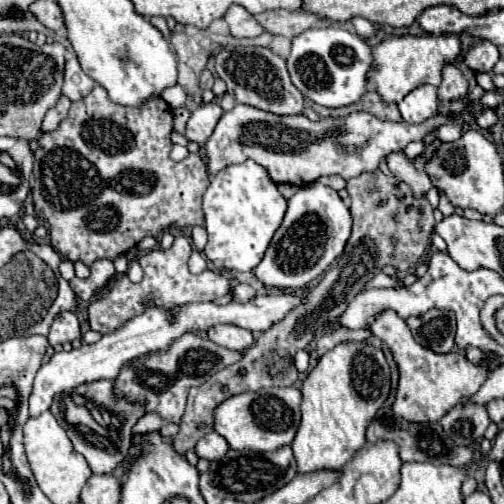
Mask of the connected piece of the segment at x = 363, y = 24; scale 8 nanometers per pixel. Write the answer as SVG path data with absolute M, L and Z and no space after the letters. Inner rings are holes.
M353 18L353 20L351 20L351 24L353 24L353 28L357 30L357 34L359 34L359 36L363 36L363 38L373 38L373 36L377 34L377 28L375 28L369 20Z

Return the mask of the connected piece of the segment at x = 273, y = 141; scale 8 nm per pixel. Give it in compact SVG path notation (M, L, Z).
M237 104L231 112L225 112L215 132L205 144L207 170L215 176L219 170L231 164L241 164L253 158L259 166L265 166L269 178L277 184L309 186L321 176L339 174L349 180L361 172L377 170L379 162L391 152L403 152L409 142L421 142L429 132L447 122L447 116L435 114L421 124L379 120L367 112L353 112L345 118L319 118L311 122L303 114L277 116L265 110Z

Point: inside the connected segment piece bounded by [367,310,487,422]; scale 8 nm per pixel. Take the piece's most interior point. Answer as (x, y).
(430, 384)

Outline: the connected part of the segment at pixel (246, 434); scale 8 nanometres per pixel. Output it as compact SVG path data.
M295 386L287 388L261 388L257 392L243 392L223 400L213 412L213 430L221 434L233 450L271 452L293 442L301 422L301 390Z

